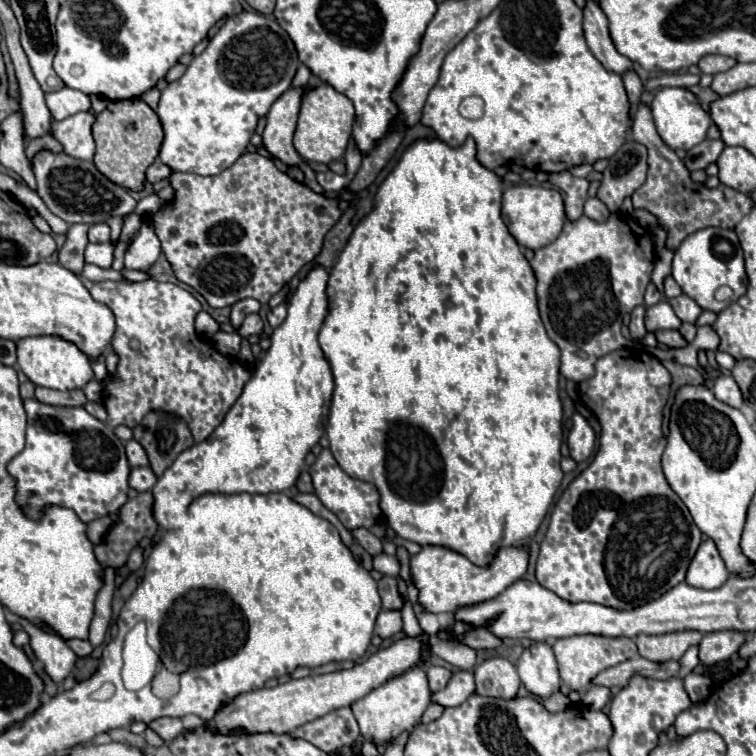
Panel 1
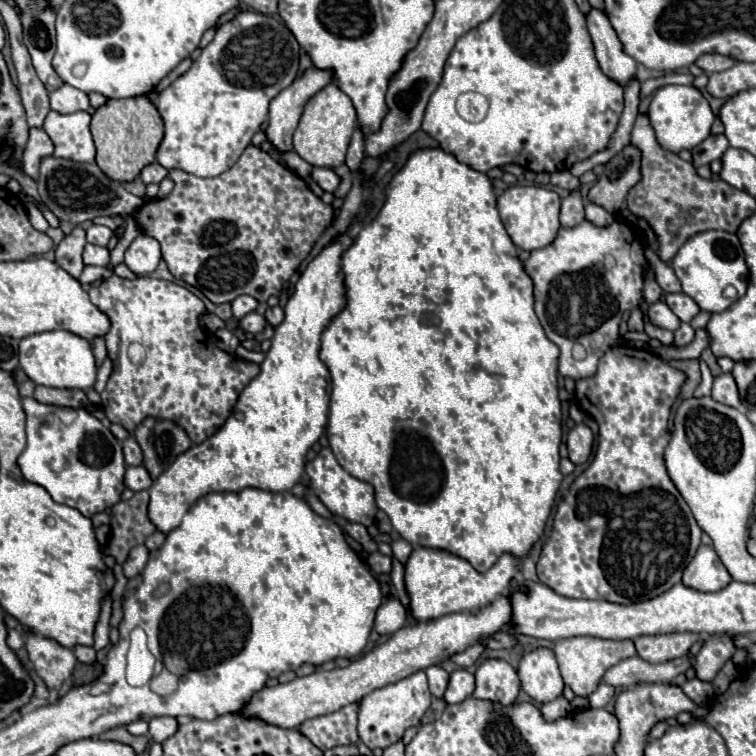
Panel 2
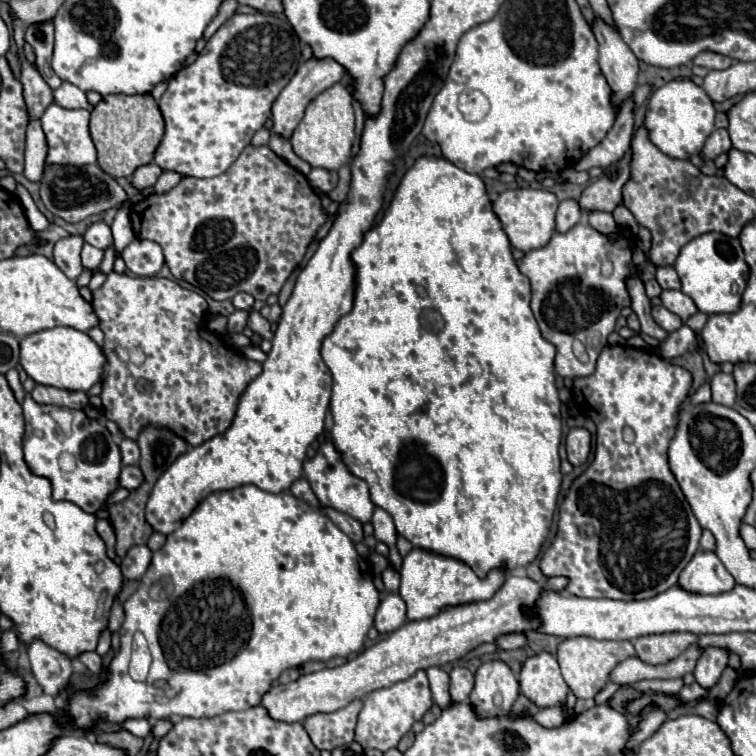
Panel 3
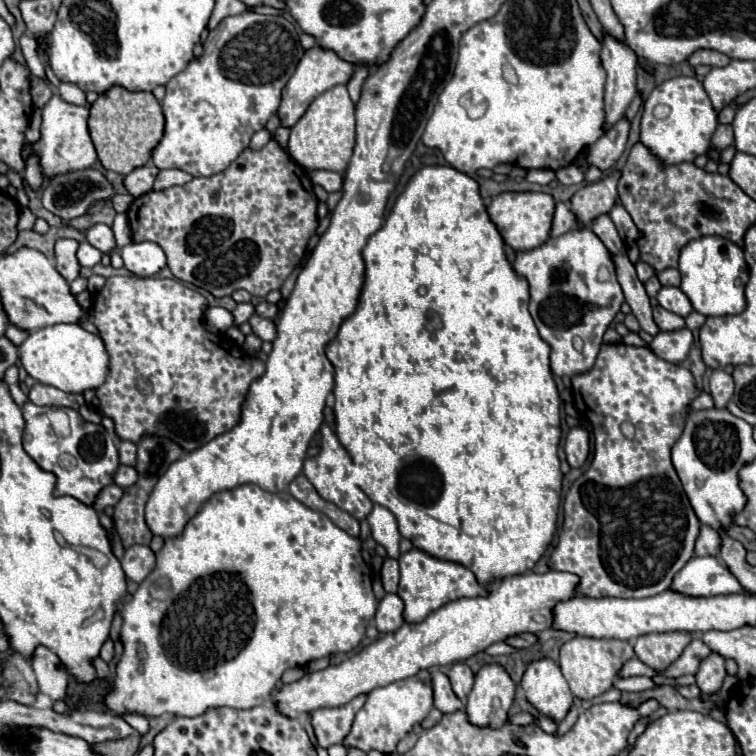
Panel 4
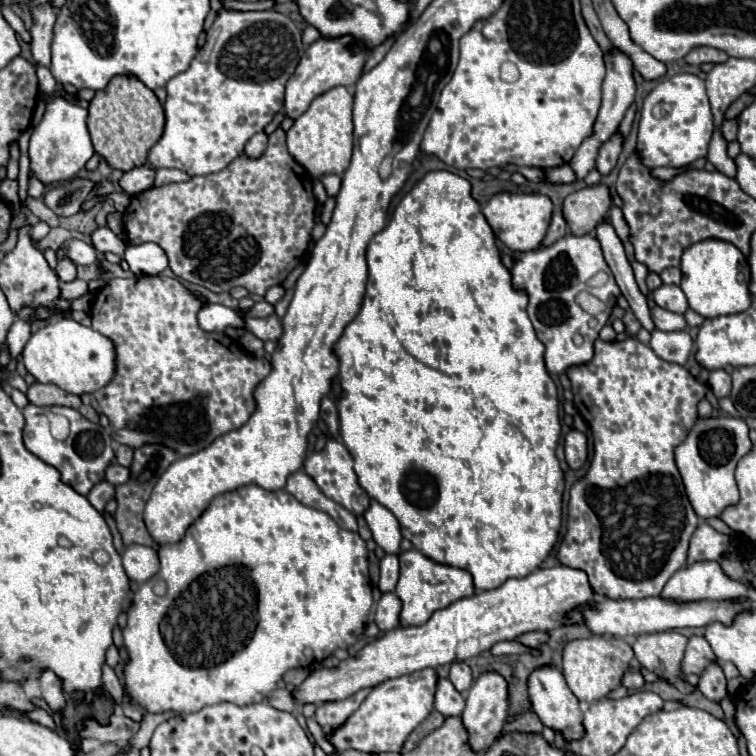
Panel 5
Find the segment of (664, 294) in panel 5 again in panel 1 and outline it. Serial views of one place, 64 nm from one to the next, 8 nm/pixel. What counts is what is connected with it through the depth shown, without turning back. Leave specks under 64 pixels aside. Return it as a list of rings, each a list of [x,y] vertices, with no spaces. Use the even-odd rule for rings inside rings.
[[[682,294],[682,296],[678,296],[678,298],[672,298],[672,300],[668,300],[670,302],[670,306],[674,308],[674,312],[676,312],[676,316],[682,320],[682,322],[694,322],[698,316],[700,316],[700,312],[702,312],[702,308],[690,298],[690,296],[686,296],[686,294]]]

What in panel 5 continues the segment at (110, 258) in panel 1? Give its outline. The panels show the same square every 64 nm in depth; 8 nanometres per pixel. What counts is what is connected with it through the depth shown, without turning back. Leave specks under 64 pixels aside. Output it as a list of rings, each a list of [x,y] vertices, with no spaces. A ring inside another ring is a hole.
[[[68,240],[58,248],[58,258],[70,256],[74,264],[94,264],[98,260],[98,252],[94,246],[82,240]]]

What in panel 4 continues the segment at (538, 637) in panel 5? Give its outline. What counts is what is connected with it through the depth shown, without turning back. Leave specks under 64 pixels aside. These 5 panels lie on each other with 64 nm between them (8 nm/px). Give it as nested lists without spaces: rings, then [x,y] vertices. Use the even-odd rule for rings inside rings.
[[[516,634],[516,636],[506,638],[504,642],[512,648],[530,648],[536,642],[536,636],[534,634]]]

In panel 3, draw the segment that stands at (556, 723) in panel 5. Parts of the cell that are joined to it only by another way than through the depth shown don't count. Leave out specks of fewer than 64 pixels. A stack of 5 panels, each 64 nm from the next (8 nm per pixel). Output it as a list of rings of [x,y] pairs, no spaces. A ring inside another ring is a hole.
[[[550,652],[530,656],[518,676],[520,692],[530,698],[536,706],[546,708],[566,702],[566,682],[562,680],[556,658]]]

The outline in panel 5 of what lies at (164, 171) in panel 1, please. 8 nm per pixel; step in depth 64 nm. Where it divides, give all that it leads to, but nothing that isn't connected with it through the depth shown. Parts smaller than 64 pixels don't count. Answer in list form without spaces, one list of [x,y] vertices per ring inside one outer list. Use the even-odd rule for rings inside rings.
[[[148,164],[140,166],[140,168],[132,168],[130,172],[124,172],[124,176],[120,178],[120,186],[126,194],[136,196],[154,186],[154,174],[156,174],[156,170]]]

